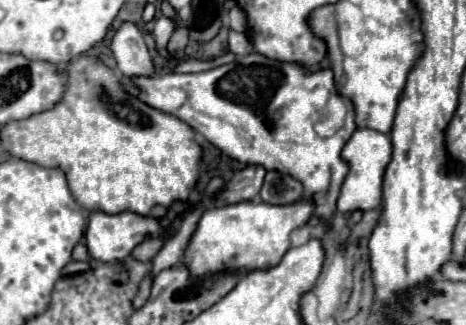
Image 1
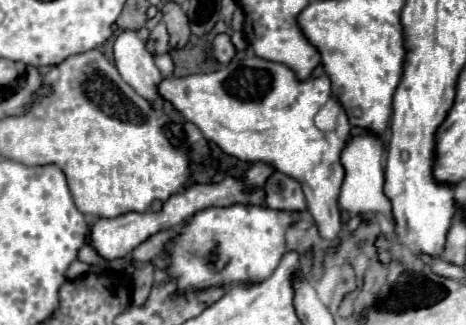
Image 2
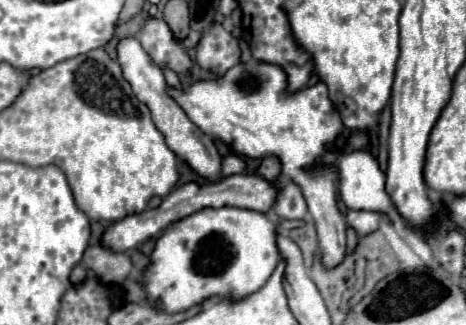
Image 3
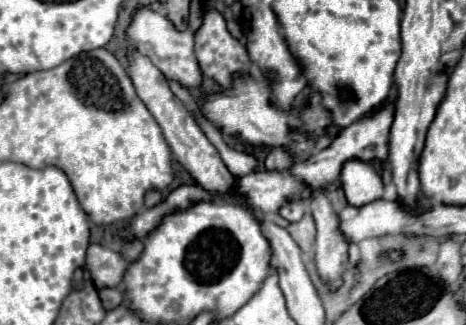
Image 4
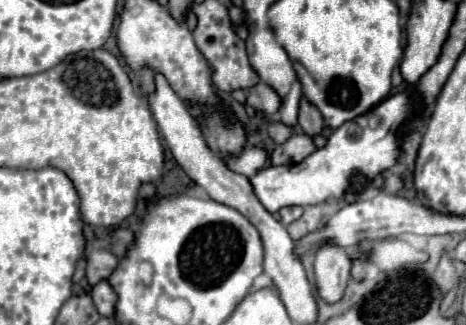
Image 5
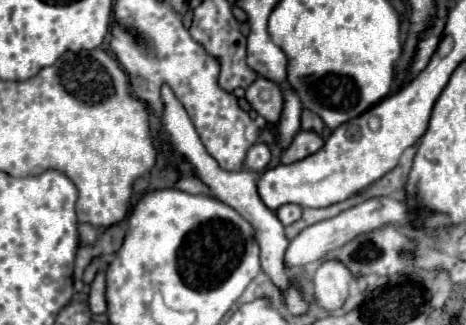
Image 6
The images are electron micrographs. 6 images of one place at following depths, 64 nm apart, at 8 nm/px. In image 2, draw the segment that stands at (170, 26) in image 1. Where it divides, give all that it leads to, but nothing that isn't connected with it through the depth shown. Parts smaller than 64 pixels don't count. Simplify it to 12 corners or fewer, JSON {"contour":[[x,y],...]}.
{"contour":[[158,22],[146,46],[158,54],[170,50],[168,28]]}

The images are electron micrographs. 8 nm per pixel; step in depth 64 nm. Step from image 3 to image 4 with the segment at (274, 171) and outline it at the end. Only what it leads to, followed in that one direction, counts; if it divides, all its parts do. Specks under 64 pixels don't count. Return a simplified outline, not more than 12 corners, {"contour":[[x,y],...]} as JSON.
{"contour":[[274,148],[264,170],[286,170],[292,158],[286,148]]}

